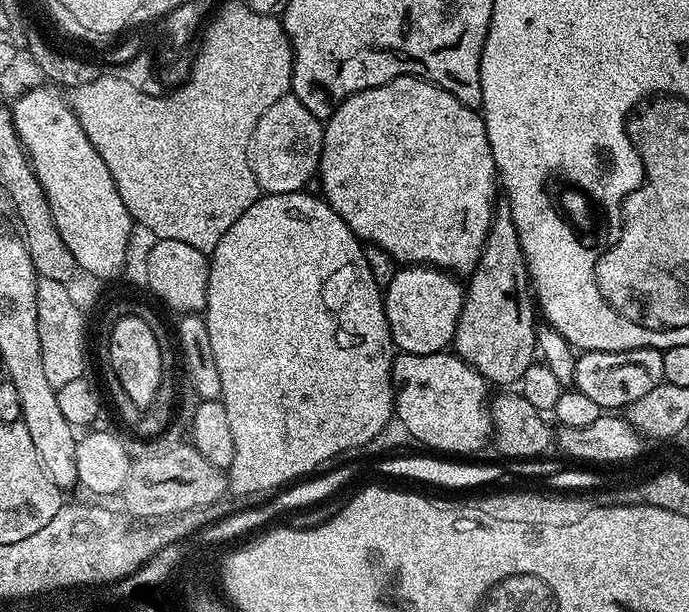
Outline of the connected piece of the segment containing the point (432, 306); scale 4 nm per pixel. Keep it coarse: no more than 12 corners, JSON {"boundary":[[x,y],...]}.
{"boundary":[[404,266],[382,295],[400,352],[451,345],[466,291],[453,273]]}

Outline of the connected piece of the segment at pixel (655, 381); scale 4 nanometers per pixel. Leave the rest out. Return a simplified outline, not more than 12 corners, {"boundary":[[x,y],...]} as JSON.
{"boundary":[[658,348],[580,352],[575,391],[625,409],[662,383]]}

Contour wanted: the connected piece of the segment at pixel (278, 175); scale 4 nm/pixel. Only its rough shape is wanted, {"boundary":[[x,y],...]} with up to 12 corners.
{"boundary":[[292,93],[248,147],[265,195],[303,191],[319,171],[323,123]]}

